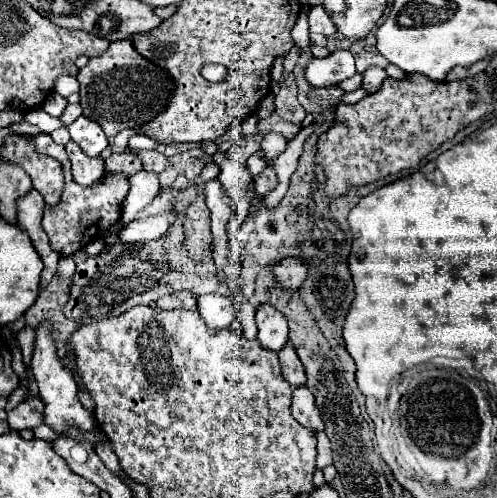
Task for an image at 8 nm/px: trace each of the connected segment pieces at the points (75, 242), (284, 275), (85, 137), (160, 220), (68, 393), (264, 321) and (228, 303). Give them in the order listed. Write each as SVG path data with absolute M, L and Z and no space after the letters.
M38 134L32 138L36 142L38 152L54 156L58 162L62 162L62 172L64 174L64 188L60 202L52 208L46 206L44 208L44 218L42 218L42 226L44 232L48 234L50 242L52 242L52 250L56 250L62 256L72 256L74 252L82 250L86 244L90 244L90 240L94 240L94 236L104 236L110 228L110 224L114 224L116 220L116 210L120 210L126 194L128 194L128 178L126 176L104 176L100 182L96 182L90 188L84 188L80 184L76 184L72 180L70 174L70 160L65 150L65 146L56 144L48 134Z
M286 258L272 268L272 274L282 288L296 290L302 286L302 280L306 278L306 266L298 258Z
M80 116L74 124L70 124L68 132L70 132L70 138L90 158L100 156L102 150L108 146L108 138L102 132L102 128L98 128L98 124L94 124L92 120L88 120L86 116Z
M168 210L160 216L130 222L128 226L124 226L118 232L118 238L122 240L120 244L136 244L136 242L146 242L146 240L156 240L170 228L172 222L174 222L174 212L172 210Z
M40 324L38 332L36 332L36 348L34 348L34 356L32 356L32 372L38 384L38 396L44 402L44 424L50 426L56 434L66 436L68 428L78 428L80 432L88 432L96 426L94 414L88 412L80 400L78 400L78 386L76 380L70 376L70 372L66 368L62 368L62 362L56 356L54 350L54 338L50 334L50 326L48 324Z
M272 304L258 306L256 326L258 326L258 342L262 344L262 348L280 352L286 346L288 342L286 318Z
M206 294L206 296L198 296L198 314L202 316L208 328L220 330L220 328L228 328L238 312L230 298L222 294Z

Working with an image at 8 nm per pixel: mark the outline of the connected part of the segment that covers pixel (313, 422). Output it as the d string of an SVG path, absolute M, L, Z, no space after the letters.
M306 386L294 388L294 400L292 400L292 414L296 420L306 426L312 432L324 430L322 418L318 416L318 408L314 404L314 396L310 396L310 390Z

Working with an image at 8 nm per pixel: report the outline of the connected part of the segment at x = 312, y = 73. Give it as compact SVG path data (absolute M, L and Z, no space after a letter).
M334 50L326 58L312 58L306 64L304 76L314 88L332 88L354 76L354 56L350 50Z

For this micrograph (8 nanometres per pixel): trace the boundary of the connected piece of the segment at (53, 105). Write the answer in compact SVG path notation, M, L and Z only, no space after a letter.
M50 94L48 100L44 102L44 110L46 110L50 116L60 116L60 114L64 112L66 104L68 104L66 98L62 98L62 96L58 96L58 94Z

